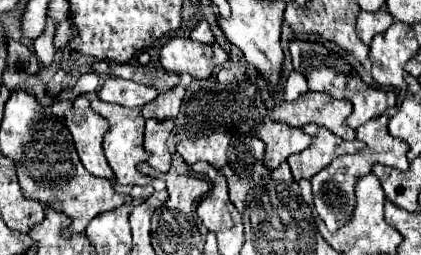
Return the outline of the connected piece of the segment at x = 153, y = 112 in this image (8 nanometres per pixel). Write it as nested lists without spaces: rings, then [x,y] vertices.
[[[178,84],[172,90],[160,92],[150,104],[142,106],[144,118],[176,118],[184,100],[184,88]]]

